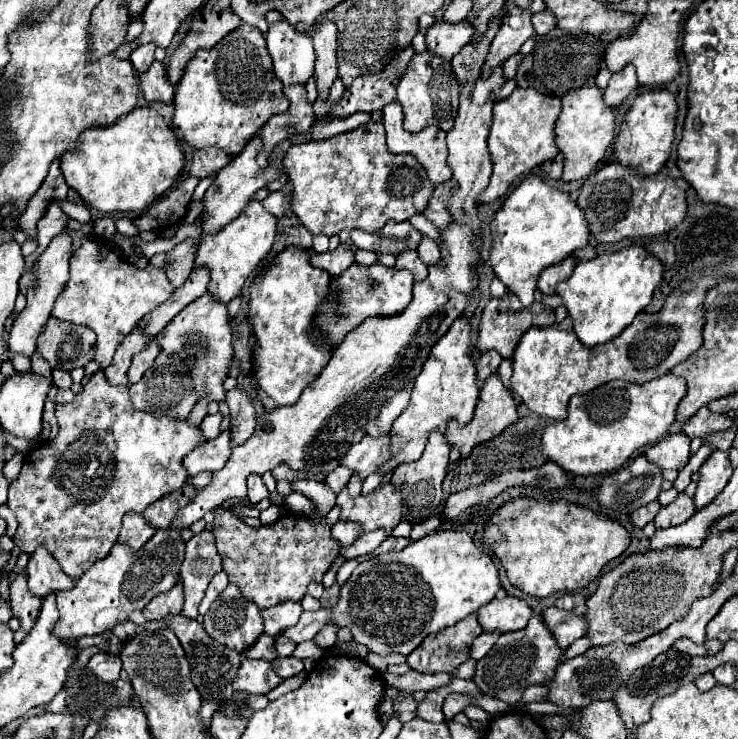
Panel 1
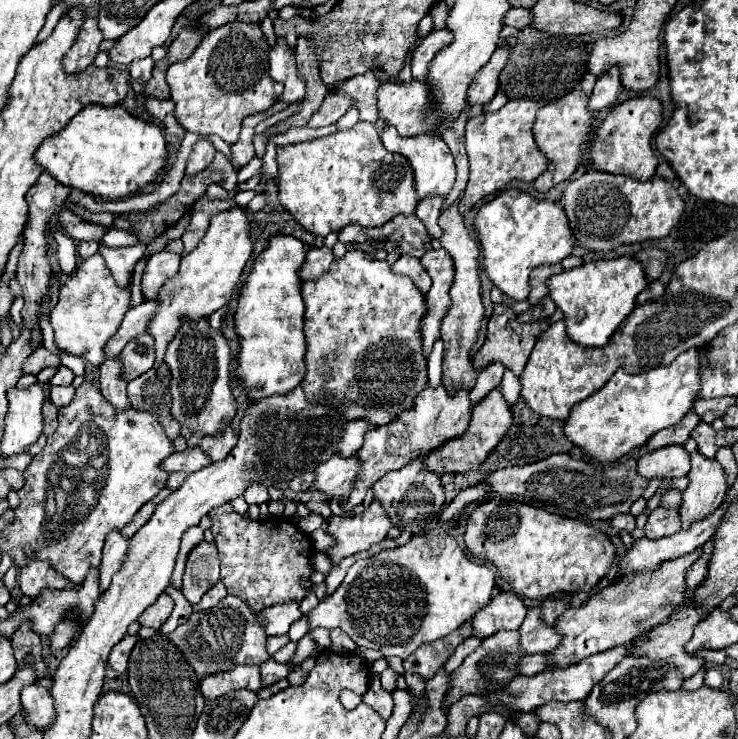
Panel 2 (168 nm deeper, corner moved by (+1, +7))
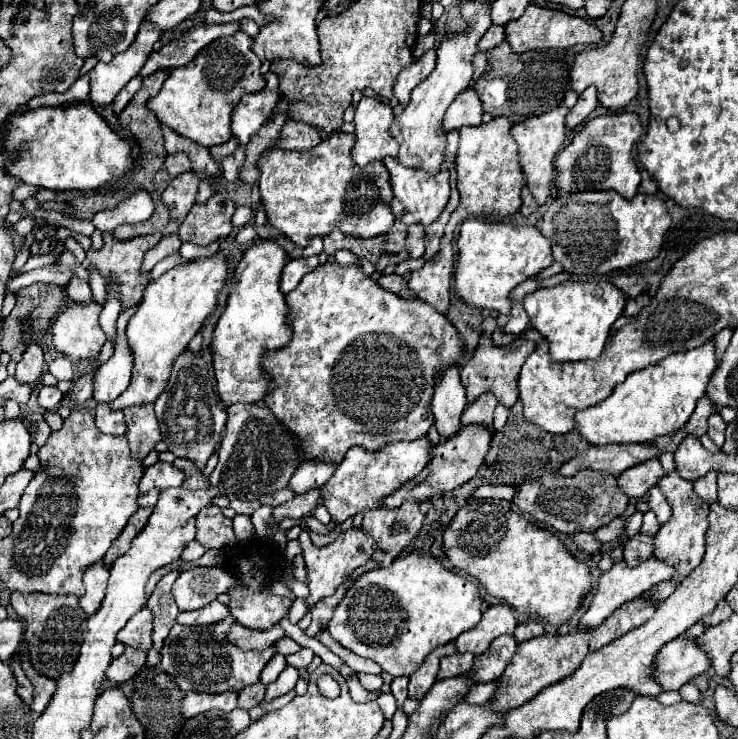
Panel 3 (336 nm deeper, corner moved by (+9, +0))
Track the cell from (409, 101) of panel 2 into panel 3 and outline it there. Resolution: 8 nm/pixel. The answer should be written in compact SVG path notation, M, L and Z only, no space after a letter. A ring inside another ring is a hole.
M362 97L356 107L356 145L352 149L354 161L364 167L374 159L384 159L386 155L396 157L400 145L390 133L394 121L394 111L390 105L376 99Z

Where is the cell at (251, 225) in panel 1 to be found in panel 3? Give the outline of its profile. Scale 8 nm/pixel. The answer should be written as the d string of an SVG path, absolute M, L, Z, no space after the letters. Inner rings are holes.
M220 249L212 257L198 257L180 267L174 267L166 271L160 279L154 279L146 285L142 303L126 327L128 343L134 353L132 381L130 387L116 401L110 403L114 409L154 403L158 399L168 383L172 361L188 347L190 339L198 333L204 319L216 307L218 293L224 287L226 277L228 265L224 251Z

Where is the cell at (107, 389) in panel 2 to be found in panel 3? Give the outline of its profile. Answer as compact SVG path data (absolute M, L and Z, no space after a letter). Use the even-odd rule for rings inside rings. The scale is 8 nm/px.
M98 403L94 413L96 413L96 425L102 433L112 433L112 435L126 433L126 423L124 423L122 411L112 411L108 403Z

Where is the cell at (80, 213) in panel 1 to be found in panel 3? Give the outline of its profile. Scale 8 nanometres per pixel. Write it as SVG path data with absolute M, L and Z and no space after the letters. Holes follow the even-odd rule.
M94 265L88 267L88 275L90 275L93 299L104 305L104 299L106 299L106 279L102 277L102 273Z

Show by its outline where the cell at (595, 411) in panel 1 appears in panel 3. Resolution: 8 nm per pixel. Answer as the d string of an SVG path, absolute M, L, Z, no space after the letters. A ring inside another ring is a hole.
M712 341L704 345L674 353L656 365L634 371L624 383L614 387L612 395L594 407L576 413L576 431L590 445L602 447L612 443L648 443L662 435L672 435L690 419L696 401L706 393L706 385L716 371L716 357Z

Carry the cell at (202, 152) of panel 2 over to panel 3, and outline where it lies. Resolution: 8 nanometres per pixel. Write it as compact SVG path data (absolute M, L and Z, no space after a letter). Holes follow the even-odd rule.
M174 153L174 155L166 155L166 171L172 175L172 177L178 177L186 171L192 171L192 163L188 161L188 155L184 153Z

